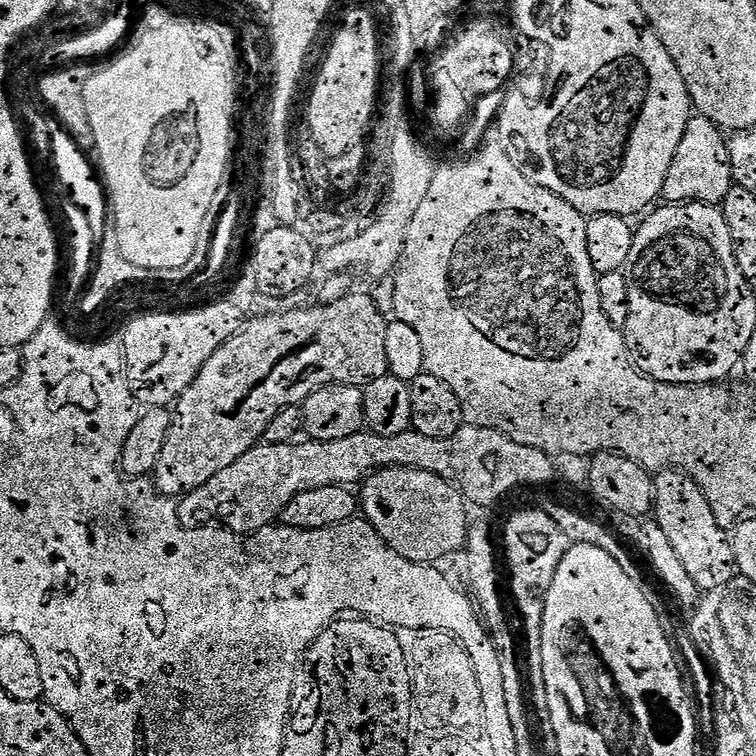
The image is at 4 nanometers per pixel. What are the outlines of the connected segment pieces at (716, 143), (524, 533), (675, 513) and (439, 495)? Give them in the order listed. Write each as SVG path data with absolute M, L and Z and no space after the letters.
M696 114L688 121L686 134L678 142L674 162L666 174L662 193L669 204L714 204L723 205L726 194L734 187L728 140L725 133L710 118Z
M543 507L541 508L528 508L525 512L516 512L508 520L508 525L504 528L504 544L502 540L502 552L508 555L508 572L512 575L512 596L516 599L516 608L520 611L520 616L524 619L524 640L522 636L522 644L528 647L528 664L526 660L526 680L529 685L532 684L536 690L543 689L544 679L542 678L542 614L544 613L544 599L550 590L550 582L554 582L554 574L558 570L558 562L562 562L562 558L566 554L566 550L570 546L570 541L566 538L566 534L562 534L562 526L558 526L558 522L554 522L554 518L550 518L550 514Z
M665 470L655 477L656 500L654 518L658 526L662 526L662 534L670 538L670 546L674 546L674 554L686 566L686 574L694 578L694 586L700 588L701 593L714 591L726 586L738 573L734 562L734 550L731 539L726 538L725 529L718 526L718 518L714 518L714 510L706 498L706 494L691 478L679 470Z
M382 468L363 481L362 516L406 562L429 566L463 549L468 540L469 505L450 482L417 468Z

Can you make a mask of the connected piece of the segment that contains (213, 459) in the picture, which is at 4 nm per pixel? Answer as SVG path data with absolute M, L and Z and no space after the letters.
M345 294L342 299L327 302L328 304L322 305L321 308L292 308L289 312L272 312L269 316L260 316L257 320L250 321L249 324L247 321L239 332L235 332L227 342L218 346L218 350L214 350L214 354L210 354L210 362L206 362L206 366L202 366L198 378L194 378L192 385L180 395L174 405L170 434L166 438L166 446L162 446L162 454L158 458L154 473L154 483L159 491L169 498L183 498L188 493L198 490L198 486L206 486L206 482L210 482L210 478L214 478L214 474L219 474L221 470L226 470L226 466L238 462L238 458L242 458L242 454L246 454L255 444L264 440L264 431L268 429L270 422L274 422L274 418L278 418L280 409L303 405L305 398L314 394L314 390L331 384L363 386L369 384L374 378L389 375L386 360L386 330L389 321L379 312L378 306L368 294L352 295Z

